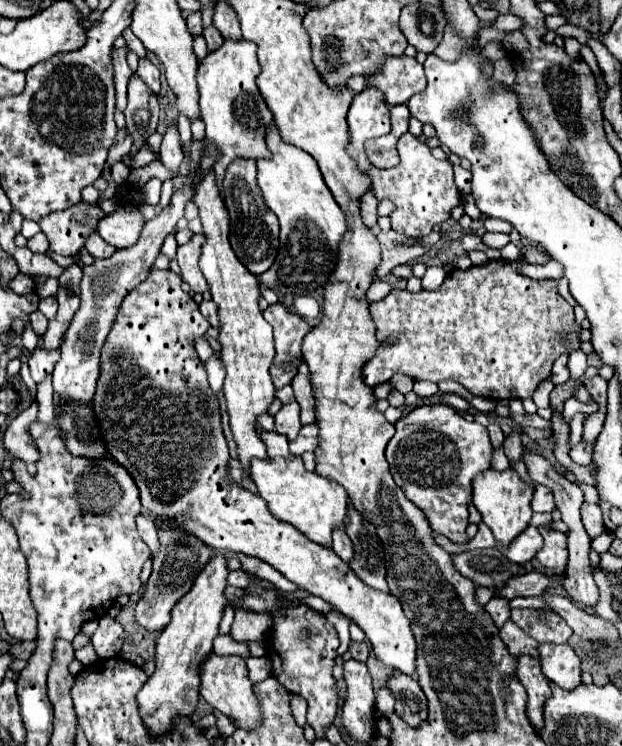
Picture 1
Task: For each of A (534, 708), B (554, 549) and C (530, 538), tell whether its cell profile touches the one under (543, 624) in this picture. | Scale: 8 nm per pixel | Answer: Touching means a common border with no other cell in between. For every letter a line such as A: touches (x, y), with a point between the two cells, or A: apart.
A: apart
B: apart
C: apart

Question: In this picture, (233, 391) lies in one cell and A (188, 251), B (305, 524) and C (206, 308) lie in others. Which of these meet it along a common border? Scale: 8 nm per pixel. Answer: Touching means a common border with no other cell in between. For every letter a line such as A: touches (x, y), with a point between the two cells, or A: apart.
A: touches (198, 263)
B: touches (259, 458)
C: touches (216, 311)

